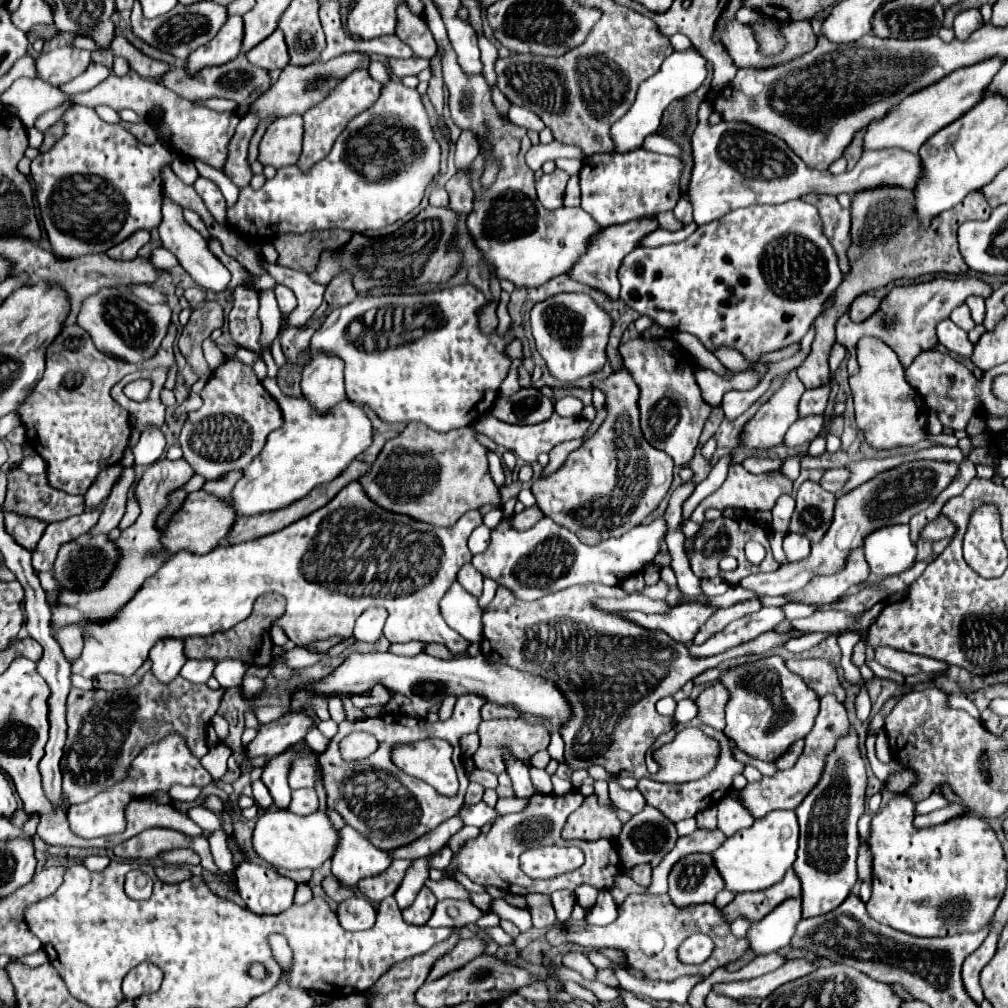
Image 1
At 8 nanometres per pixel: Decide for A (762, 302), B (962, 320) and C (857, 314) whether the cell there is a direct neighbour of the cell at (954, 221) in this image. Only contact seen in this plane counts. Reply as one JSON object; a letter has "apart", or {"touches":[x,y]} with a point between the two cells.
{"A":{"touches":[838,285]},"B":"apart","C":{"touches":[856,297]}}

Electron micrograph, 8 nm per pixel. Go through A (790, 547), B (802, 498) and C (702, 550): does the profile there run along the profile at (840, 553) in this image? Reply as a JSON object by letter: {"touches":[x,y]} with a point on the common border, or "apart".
{"A":{"touches":[804,557]},"B":{"touches":[830,523]},"C":{"touches":[757,573]}}

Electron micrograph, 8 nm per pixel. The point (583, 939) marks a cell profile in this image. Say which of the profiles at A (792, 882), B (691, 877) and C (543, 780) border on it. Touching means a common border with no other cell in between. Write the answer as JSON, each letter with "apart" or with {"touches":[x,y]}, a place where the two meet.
{"A":{"touches":[724,917]},"B":{"touches":[685,906]},"C":"apart"}

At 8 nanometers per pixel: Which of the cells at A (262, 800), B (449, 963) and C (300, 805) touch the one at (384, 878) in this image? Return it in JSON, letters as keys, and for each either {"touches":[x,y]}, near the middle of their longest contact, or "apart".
{"A":"apart","B":"apart","C":"apart"}

